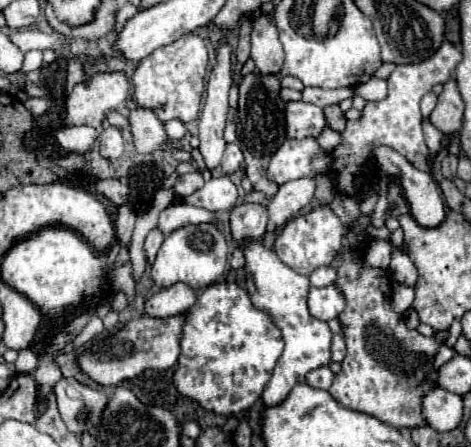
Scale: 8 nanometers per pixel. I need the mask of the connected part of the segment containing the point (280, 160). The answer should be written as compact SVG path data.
M315 138L285 140L283 146L271 158L269 178L273 178L277 184L285 184L295 178L315 176L309 166L309 160L319 150L321 146L317 144Z

